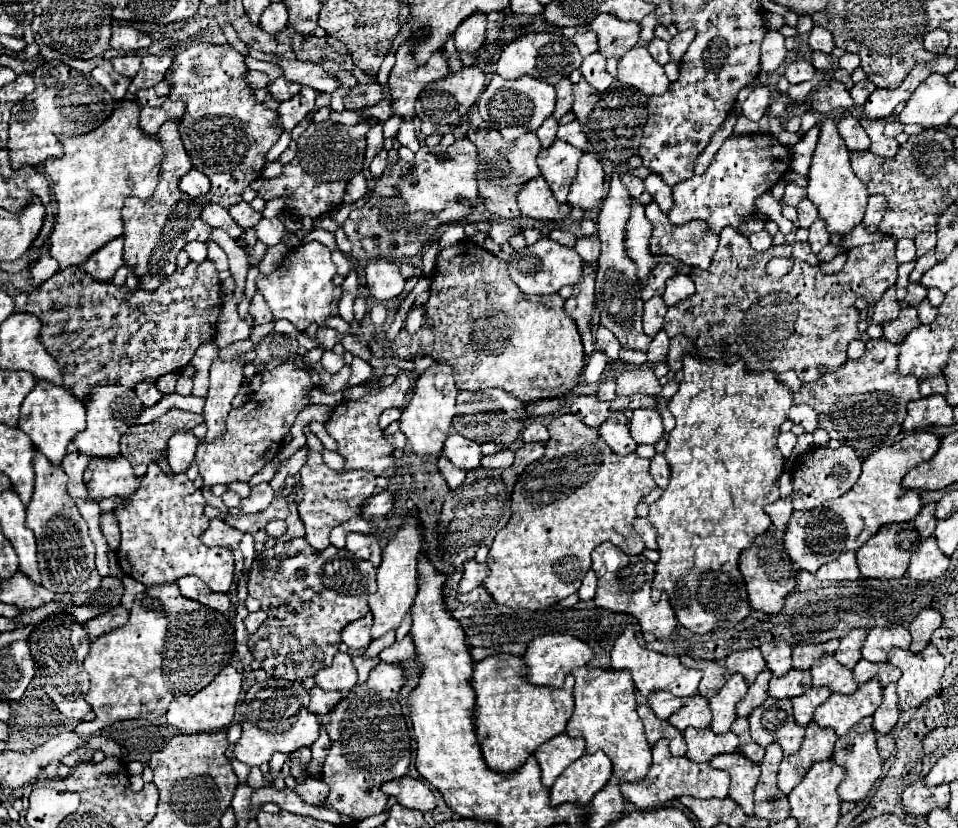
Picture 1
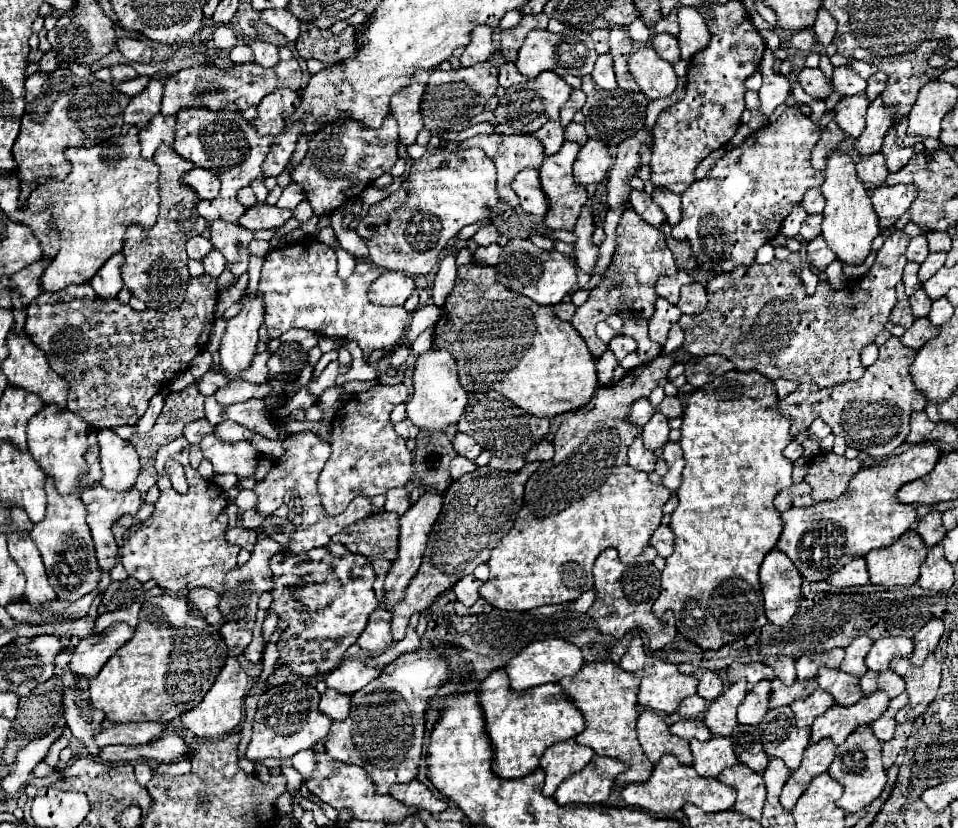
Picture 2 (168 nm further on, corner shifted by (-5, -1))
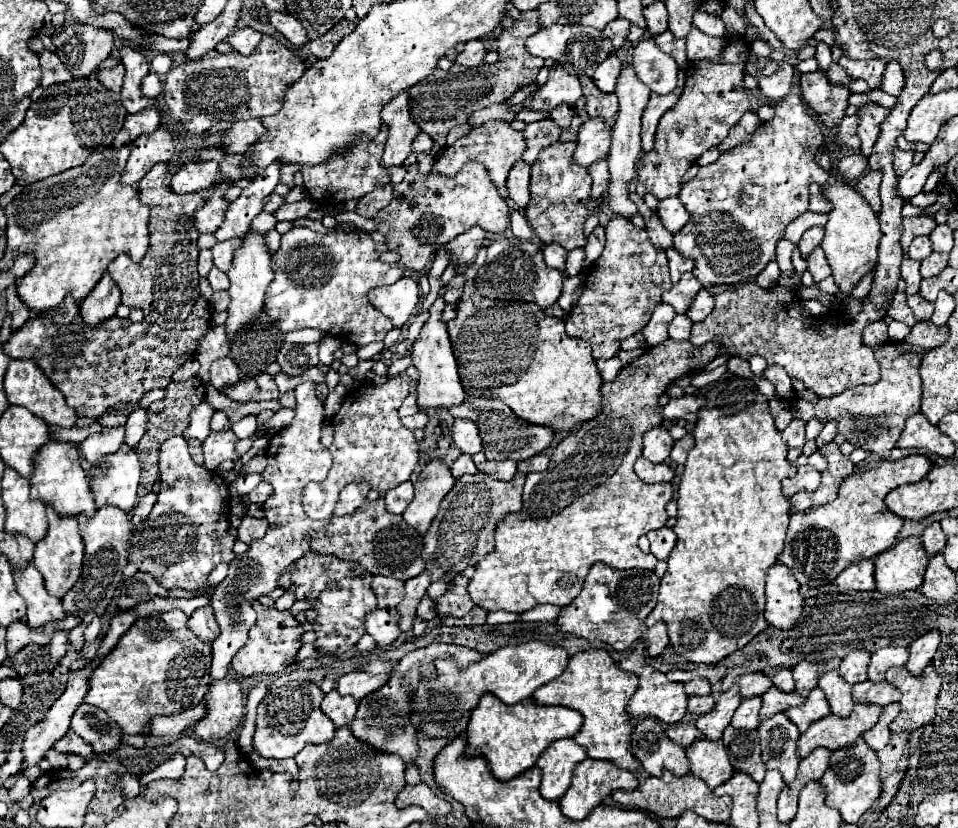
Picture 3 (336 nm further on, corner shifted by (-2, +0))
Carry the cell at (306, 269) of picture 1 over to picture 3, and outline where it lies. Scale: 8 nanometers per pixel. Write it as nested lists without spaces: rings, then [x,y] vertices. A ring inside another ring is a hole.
[[[292,228],[282,236],[278,252],[272,256],[274,280],[266,288],[264,308],[280,332],[302,328],[320,328],[322,332],[366,346],[394,328],[366,298],[366,294],[382,284],[392,284],[404,276],[404,266],[384,264],[376,252],[370,232],[330,232],[318,234],[310,228]]]

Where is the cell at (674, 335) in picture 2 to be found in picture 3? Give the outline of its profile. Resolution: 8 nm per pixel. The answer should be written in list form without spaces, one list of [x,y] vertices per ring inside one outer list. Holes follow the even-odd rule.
[[[676,314],[676,318],[670,324],[670,338],[672,340],[686,340],[692,332],[692,320],[686,314]]]

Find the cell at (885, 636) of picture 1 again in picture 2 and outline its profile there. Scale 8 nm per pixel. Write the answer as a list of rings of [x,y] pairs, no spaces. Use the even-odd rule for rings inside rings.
[[[881,637],[873,643],[871,651],[867,653],[867,667],[873,671],[887,671],[889,661],[893,657],[909,657],[913,651],[913,641],[907,637]]]

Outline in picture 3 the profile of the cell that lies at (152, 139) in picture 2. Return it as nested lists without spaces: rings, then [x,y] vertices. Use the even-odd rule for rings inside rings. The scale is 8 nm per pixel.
[[[164,126],[154,130],[148,136],[138,136],[130,146],[130,158],[122,172],[122,184],[138,184],[152,166],[164,162],[168,164],[174,154],[174,138],[172,132]]]

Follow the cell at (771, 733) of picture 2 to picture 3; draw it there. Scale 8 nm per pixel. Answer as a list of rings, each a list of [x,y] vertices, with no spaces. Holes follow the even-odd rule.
[[[776,714],[758,726],[762,760],[768,770],[778,770],[786,784],[796,778],[798,758],[796,742],[800,738],[798,728],[786,718],[786,714]]]

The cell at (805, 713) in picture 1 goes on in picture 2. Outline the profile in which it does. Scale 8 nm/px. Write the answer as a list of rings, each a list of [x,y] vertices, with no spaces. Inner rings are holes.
[[[817,689],[807,699],[795,701],[791,705],[791,709],[795,713],[795,725],[797,727],[811,727],[811,723],[815,721],[815,717],[823,715],[833,703],[835,703],[833,697],[829,693],[823,693],[821,689]]]

